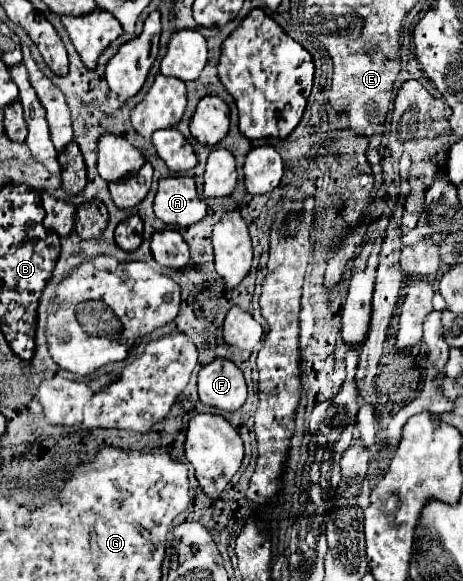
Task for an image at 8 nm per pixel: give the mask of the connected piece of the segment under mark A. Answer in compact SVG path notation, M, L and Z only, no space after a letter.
M160 178L154 212L166 224L190 226L206 216L206 202L198 198L194 178Z

